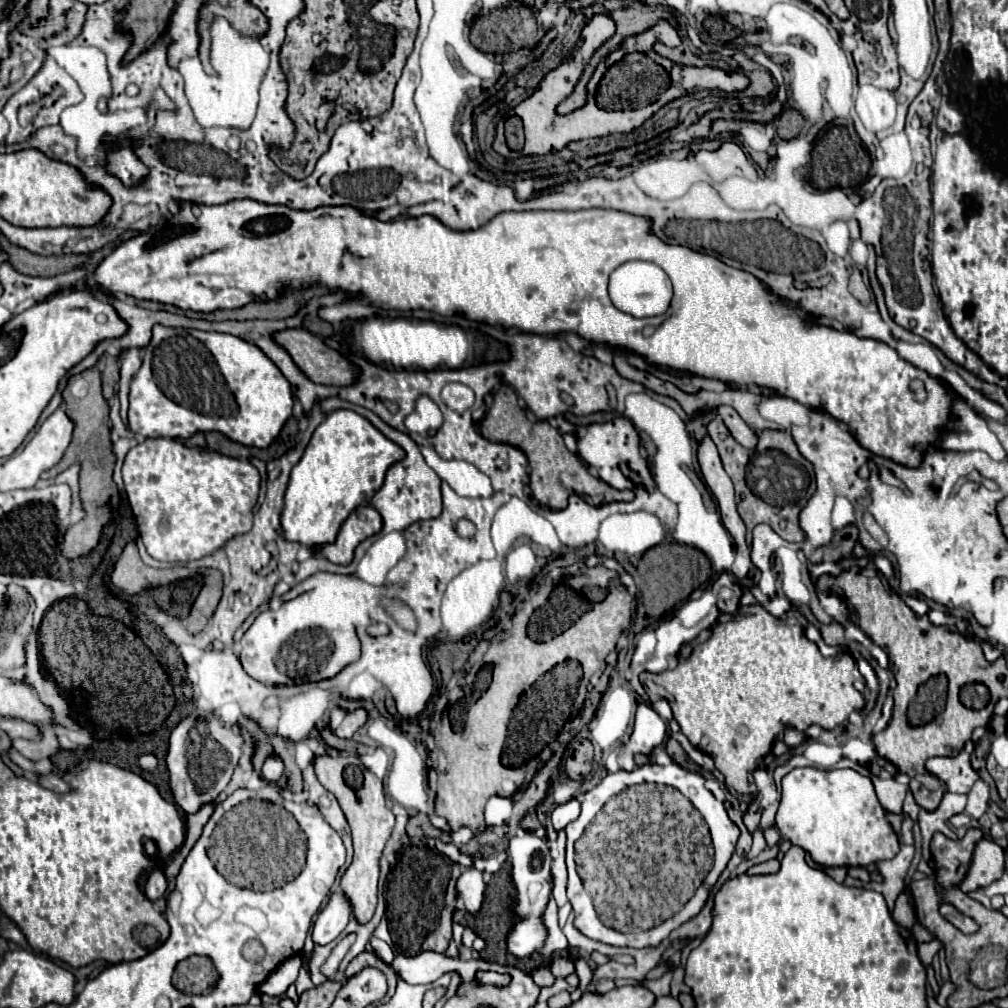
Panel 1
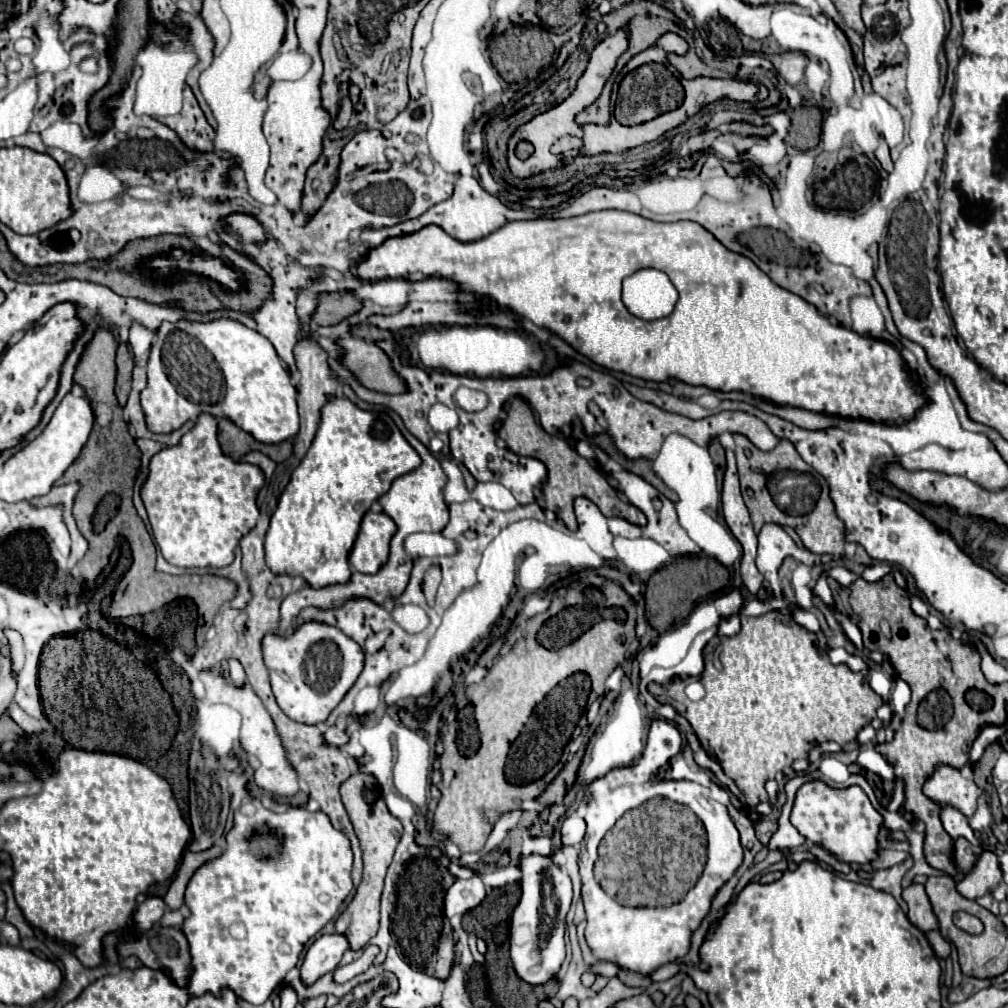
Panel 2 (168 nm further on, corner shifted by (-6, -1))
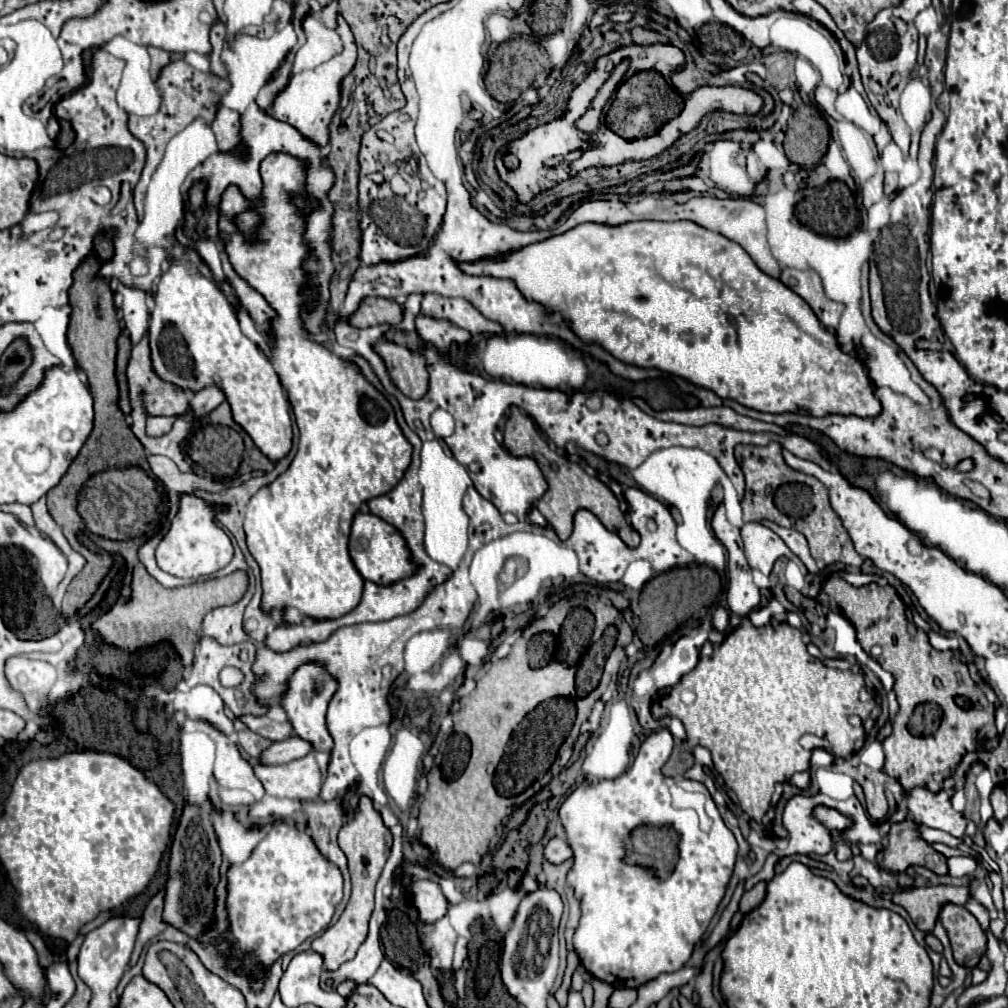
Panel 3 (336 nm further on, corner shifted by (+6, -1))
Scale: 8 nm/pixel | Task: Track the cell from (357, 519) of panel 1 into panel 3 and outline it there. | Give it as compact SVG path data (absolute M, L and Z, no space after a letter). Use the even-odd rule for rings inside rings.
M356 514L350 534L350 558L360 576L376 584L392 584L396 580L410 576L416 570L410 562L410 552L406 550L400 532L374 514Z

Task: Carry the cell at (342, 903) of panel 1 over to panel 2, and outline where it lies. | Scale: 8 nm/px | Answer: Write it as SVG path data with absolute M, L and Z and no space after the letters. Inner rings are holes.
M340 934L320 936L306 952L304 962L300 966L300 978L306 986L312 986L324 974L336 970L342 954L348 950L348 942L340 938Z

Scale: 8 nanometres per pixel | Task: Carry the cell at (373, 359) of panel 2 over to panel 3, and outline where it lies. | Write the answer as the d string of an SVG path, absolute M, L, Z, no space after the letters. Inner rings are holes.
M376 342L374 344L376 354L386 364L386 370L390 374L390 380L394 386L408 398L422 398L428 390L428 372L426 372L426 362L420 354L410 352L408 348L402 348L392 342Z

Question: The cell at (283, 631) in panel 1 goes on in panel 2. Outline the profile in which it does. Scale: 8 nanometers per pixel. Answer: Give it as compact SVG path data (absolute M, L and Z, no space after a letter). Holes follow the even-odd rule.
M308 622L292 636L264 638L264 662L270 670L272 692L278 706L294 722L322 724L354 686L364 666L362 648L334 626Z

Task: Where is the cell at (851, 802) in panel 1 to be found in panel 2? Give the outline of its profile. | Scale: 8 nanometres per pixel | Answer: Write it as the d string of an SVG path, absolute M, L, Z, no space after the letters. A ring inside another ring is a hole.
M820 780L806 782L796 794L790 820L802 836L806 836L814 844L820 844L822 848L826 848L830 854L834 854L838 860L846 864L852 862L864 864L864 862L872 862L878 856L876 836L882 826L882 818L872 808L868 796L862 792L860 786L836 790Z

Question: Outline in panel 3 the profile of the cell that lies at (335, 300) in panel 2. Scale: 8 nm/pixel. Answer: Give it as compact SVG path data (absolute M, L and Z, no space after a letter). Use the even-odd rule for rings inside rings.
M364 298L358 310L348 318L348 324L354 328L366 328L376 324L390 324L396 326L402 320L402 308L398 302L388 298Z

